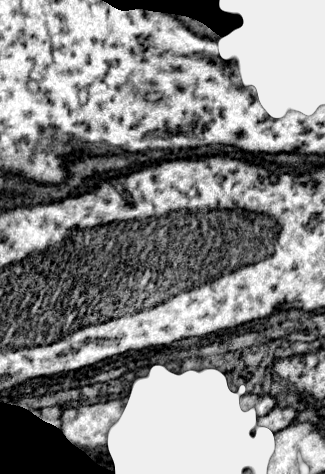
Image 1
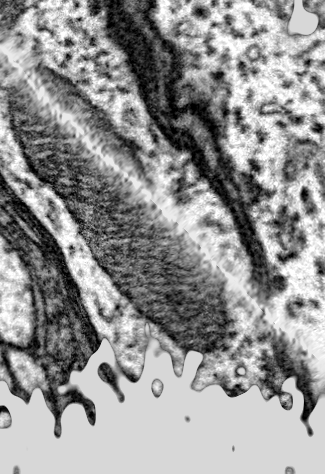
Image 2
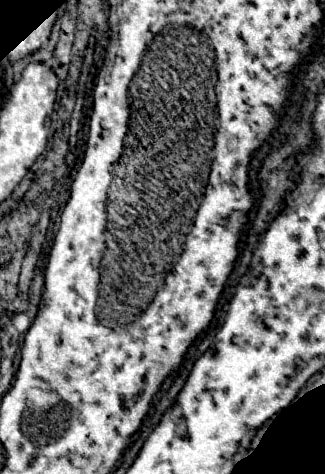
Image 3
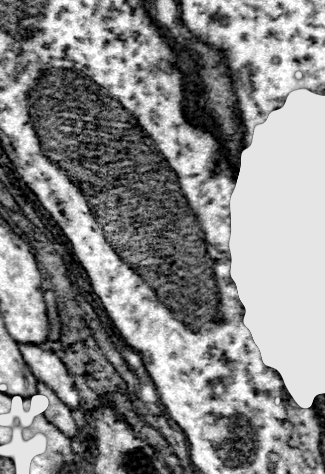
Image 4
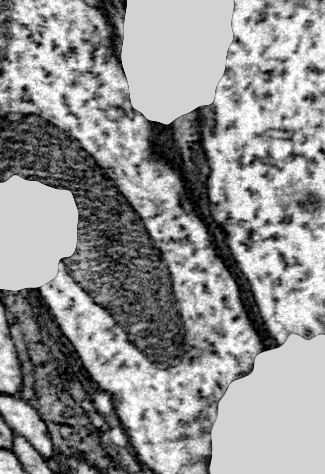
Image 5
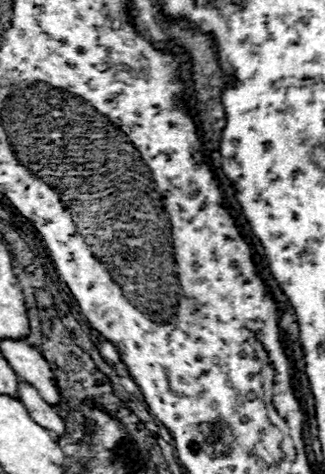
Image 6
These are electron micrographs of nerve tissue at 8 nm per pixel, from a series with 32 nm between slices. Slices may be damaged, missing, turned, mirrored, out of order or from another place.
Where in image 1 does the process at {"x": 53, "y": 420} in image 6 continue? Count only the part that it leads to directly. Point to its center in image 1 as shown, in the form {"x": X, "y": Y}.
{"x": 277, "y": 419}

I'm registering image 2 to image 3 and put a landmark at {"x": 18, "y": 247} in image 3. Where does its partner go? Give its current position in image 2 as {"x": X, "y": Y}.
{"x": 74, "y": 359}

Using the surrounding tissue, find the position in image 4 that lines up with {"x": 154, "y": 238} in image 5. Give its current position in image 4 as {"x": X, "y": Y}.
{"x": 189, "y": 199}

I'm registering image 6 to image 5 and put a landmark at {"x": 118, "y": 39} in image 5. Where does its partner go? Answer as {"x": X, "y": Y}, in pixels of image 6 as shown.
{"x": 129, "y": 6}

